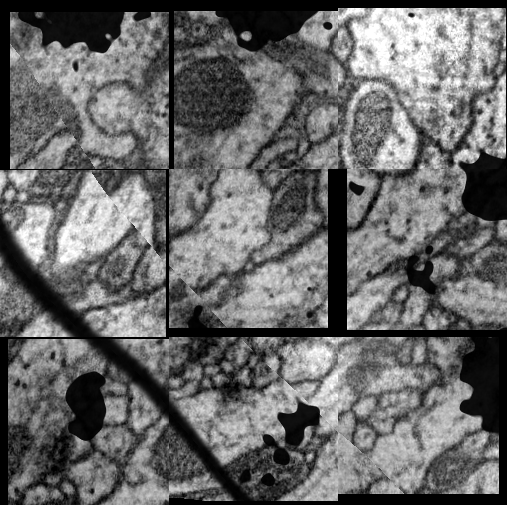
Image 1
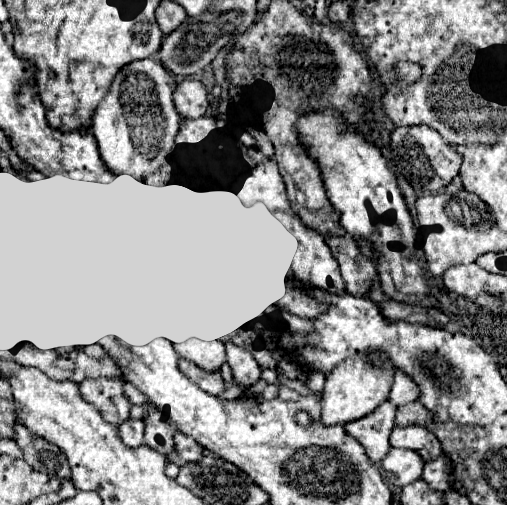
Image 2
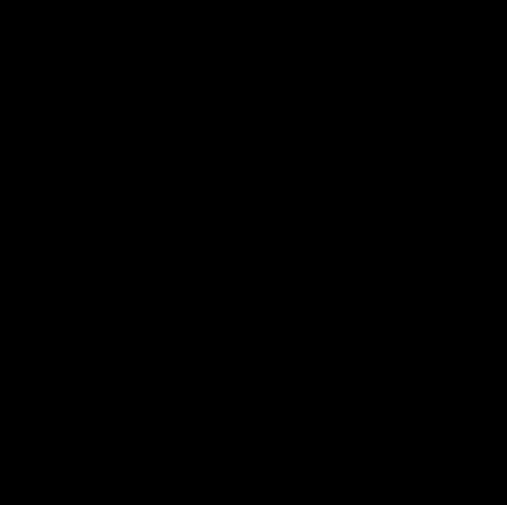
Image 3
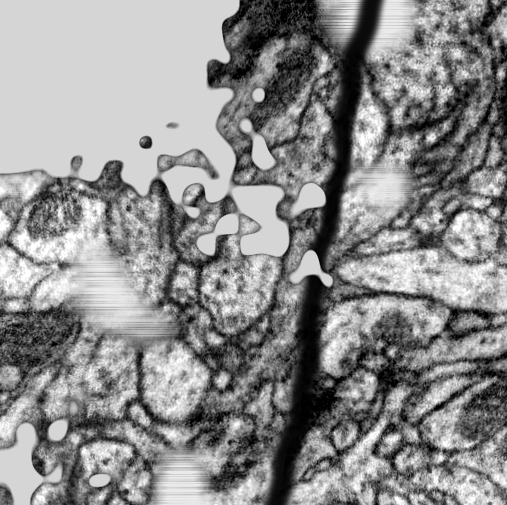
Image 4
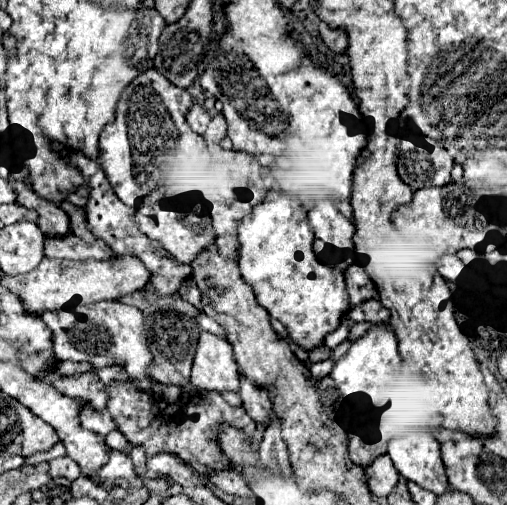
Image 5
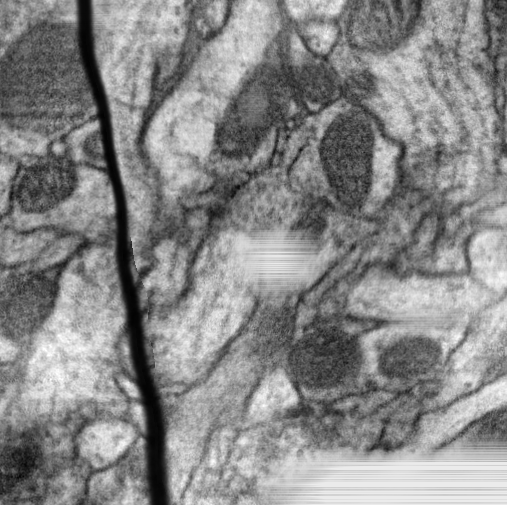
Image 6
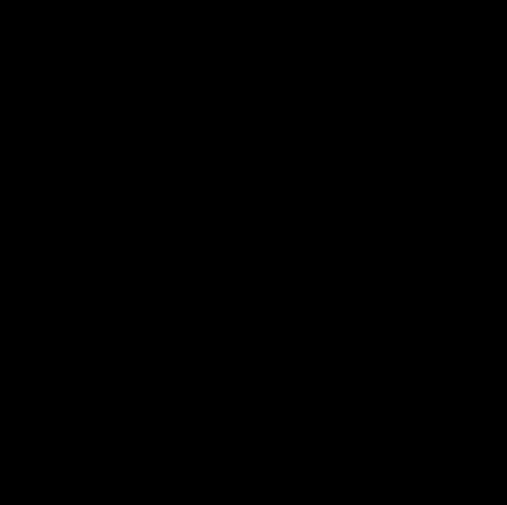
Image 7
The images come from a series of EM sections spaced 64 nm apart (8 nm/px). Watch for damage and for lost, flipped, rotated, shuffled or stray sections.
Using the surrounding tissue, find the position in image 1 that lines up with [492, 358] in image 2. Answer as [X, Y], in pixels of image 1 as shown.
[19, 330]

